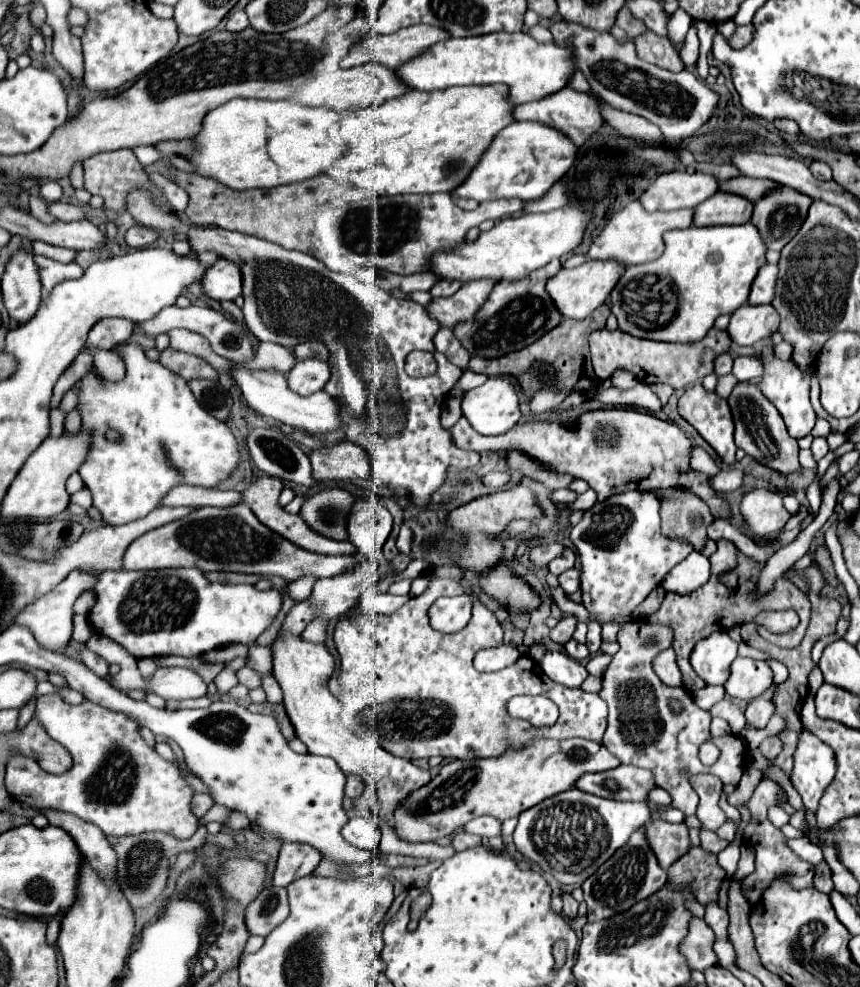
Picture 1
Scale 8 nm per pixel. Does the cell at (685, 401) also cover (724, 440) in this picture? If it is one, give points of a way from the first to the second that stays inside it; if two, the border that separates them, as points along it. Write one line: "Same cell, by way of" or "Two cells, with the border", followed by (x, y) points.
Same cell, by way of (691, 418), (710, 434)

